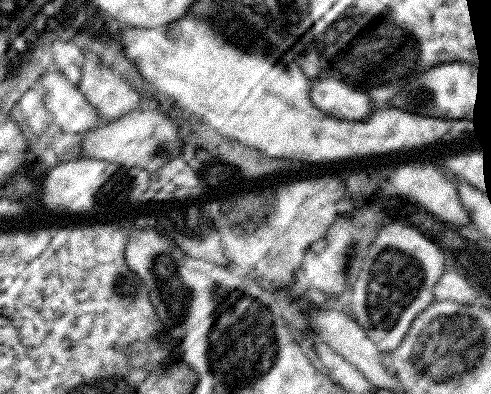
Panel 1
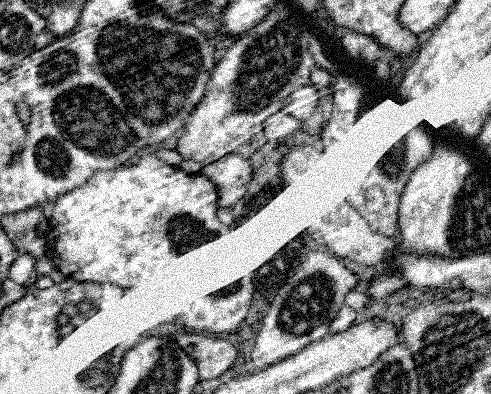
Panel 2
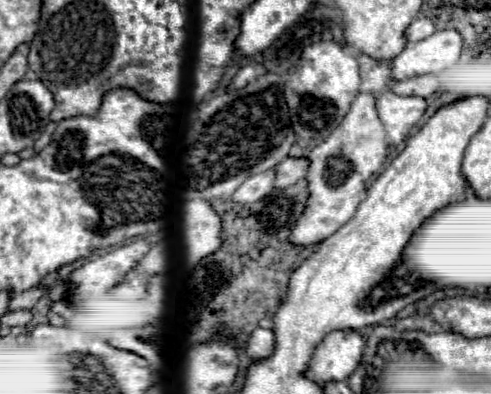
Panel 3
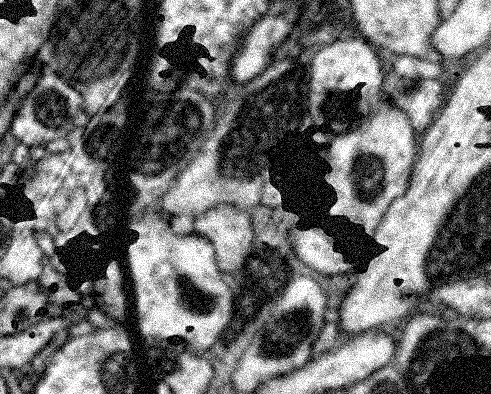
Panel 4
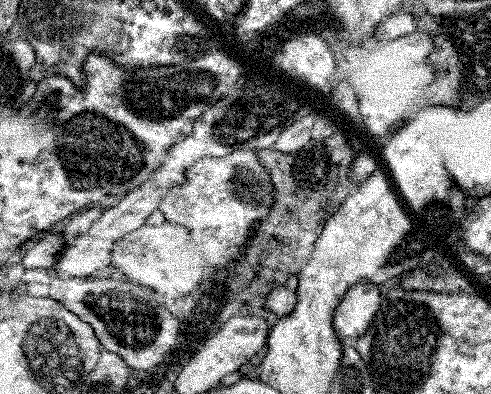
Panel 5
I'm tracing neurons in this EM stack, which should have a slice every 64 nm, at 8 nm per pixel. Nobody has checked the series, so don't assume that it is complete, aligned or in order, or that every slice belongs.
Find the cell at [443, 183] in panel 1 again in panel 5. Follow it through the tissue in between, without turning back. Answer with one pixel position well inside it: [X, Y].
[240, 339]

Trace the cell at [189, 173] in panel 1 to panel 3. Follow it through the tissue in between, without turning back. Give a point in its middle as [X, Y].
[291, 171]

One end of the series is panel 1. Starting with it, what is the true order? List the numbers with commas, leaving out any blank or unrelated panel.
1, 5, 3, 4, 2

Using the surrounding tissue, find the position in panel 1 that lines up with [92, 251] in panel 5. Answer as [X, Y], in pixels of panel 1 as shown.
[336, 327]

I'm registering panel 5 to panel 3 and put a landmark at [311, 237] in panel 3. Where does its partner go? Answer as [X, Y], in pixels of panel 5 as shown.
[341, 196]

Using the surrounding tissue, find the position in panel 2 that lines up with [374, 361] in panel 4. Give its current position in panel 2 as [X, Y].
[382, 342]

